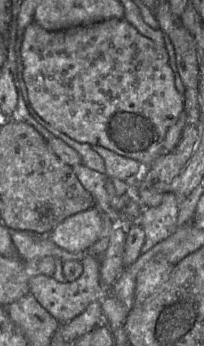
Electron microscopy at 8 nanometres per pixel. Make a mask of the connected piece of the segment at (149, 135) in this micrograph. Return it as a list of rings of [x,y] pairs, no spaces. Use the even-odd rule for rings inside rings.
[[[107,19],[90,24],[71,27],[59,31],[48,31],[37,23],[30,23],[23,34],[20,48],[23,63],[23,81],[27,96],[33,109],[57,130],[67,134],[72,139],[101,146],[119,155],[129,157],[141,163],[143,168],[150,166],[163,152],[163,142],[168,129],[173,126],[184,112],[184,95],[175,87],[175,79],[169,64],[169,56],[164,47],[141,35],[128,21],[123,19]]]

